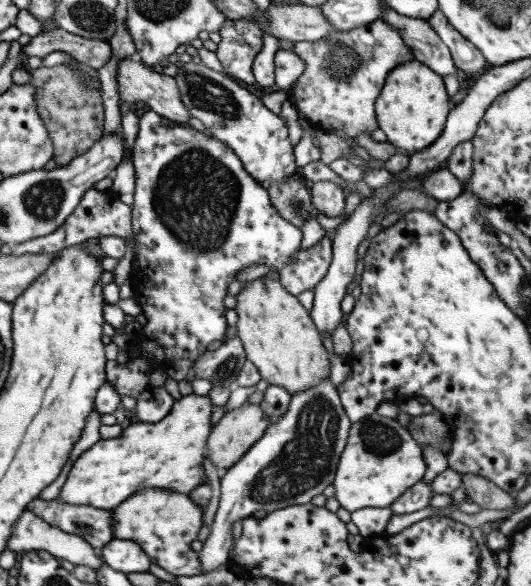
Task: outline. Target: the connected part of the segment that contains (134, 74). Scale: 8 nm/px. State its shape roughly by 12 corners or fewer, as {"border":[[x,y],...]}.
{"border":[[119,61],[117,90],[172,122],[191,126],[172,70]]}

